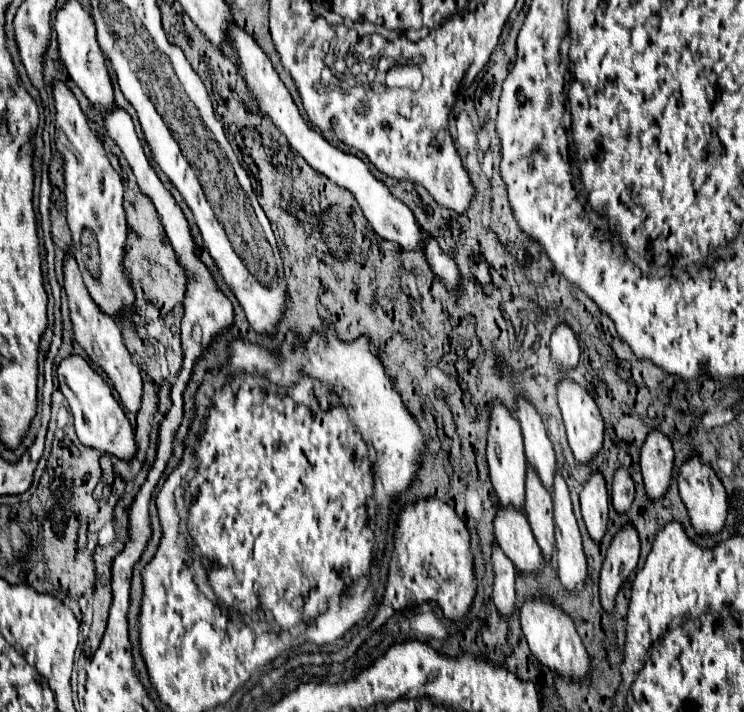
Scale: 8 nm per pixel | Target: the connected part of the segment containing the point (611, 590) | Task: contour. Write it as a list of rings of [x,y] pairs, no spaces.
[[[625,524],[619,532],[615,532],[599,572],[599,592],[605,610],[613,610],[615,594],[621,588],[623,580],[637,568],[637,560],[639,536],[633,524]]]

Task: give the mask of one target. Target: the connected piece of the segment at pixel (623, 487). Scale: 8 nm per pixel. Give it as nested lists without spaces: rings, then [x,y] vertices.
[[[617,468],[613,474],[613,484],[611,484],[611,504],[619,514],[627,514],[633,502],[635,494],[635,484],[631,480],[631,474],[625,468]]]

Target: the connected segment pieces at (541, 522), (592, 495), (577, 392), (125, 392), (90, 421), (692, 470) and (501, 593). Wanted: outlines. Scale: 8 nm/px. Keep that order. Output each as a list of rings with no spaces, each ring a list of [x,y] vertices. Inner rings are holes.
[[[527,462],[525,470],[525,508],[527,522],[535,534],[535,540],[545,556],[551,556],[555,550],[555,530],[551,516],[551,494],[539,480],[535,468]]]
[[[593,470],[589,478],[579,488],[579,502],[581,502],[581,514],[585,520],[585,526],[593,540],[601,540],[609,522],[607,516],[607,502],[609,494],[605,488],[605,480],[599,474],[599,470]]]
[[[561,378],[557,382],[557,402],[559,402],[559,410],[561,410],[561,416],[563,416],[563,426],[565,426],[565,432],[567,432],[567,440],[569,440],[569,446],[575,454],[575,458],[589,466],[591,464],[591,456],[603,446],[603,432],[605,432],[605,426],[603,426],[603,418],[601,418],[601,412],[595,404],[595,400],[589,396],[589,392],[585,388],[581,388],[575,380],[571,378]]]
[[[69,254],[67,262],[65,262],[65,292],[69,298],[69,310],[71,310],[71,322],[73,322],[73,332],[75,332],[75,340],[81,344],[81,348],[105,370],[107,378],[113,382],[121,404],[129,410],[129,412],[137,412],[141,408],[141,396],[143,396],[143,388],[141,388],[141,374],[139,368],[133,364],[131,354],[127,352],[125,344],[123,344],[123,336],[119,332],[119,326],[115,324],[115,320],[111,320],[109,316],[101,314],[93,300],[89,300],[87,290],[83,288],[83,280],[79,276],[79,268],[75,258]]]
[[[67,356],[65,360],[61,360],[57,374],[59,374],[61,392],[65,394],[69,406],[71,406],[77,438],[81,440],[81,444],[97,448],[101,452],[113,454],[113,456],[129,462],[137,454],[135,430],[133,430],[129,418],[125,416],[123,406],[115,400],[107,380],[101,374],[97,374],[87,364],[87,360],[83,360],[81,356]]]
[[[693,454],[681,464],[681,468],[677,470],[677,478],[675,480],[677,480],[681,500],[687,506],[687,512],[691,516],[691,522],[693,522],[695,530],[699,534],[715,534],[715,532],[719,532],[725,526],[727,494],[725,494],[725,488],[723,488],[721,480],[715,474],[715,470],[707,462],[703,462],[699,458],[699,454]]]
[[[493,542],[491,546],[491,566],[493,566],[493,602],[503,616],[515,614],[517,612],[515,566],[497,546],[497,542]]]

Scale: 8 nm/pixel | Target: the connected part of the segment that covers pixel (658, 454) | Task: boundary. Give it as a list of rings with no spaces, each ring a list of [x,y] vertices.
[[[651,430],[641,446],[641,474],[651,500],[663,498],[669,490],[669,480],[675,476],[673,448],[665,434]]]

